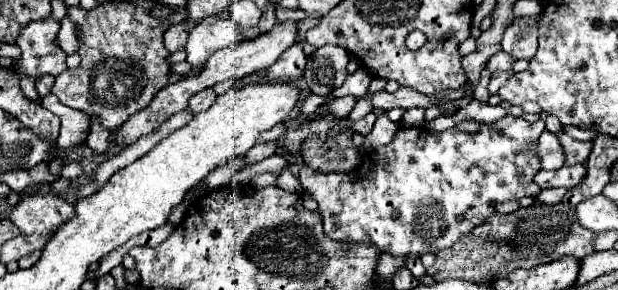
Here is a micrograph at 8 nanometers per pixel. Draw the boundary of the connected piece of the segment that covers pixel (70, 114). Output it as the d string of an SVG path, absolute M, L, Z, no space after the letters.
M49 93L46 96L38 96L42 100L42 106L48 108L50 112L54 112L56 116L60 116L60 122L62 122L62 130L60 130L60 150L66 150L74 144L80 144L86 140L88 132L88 116L80 110L74 110L74 108L68 108L64 104L60 104L60 100L54 96L54 94Z

